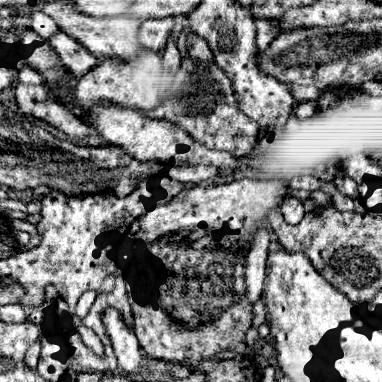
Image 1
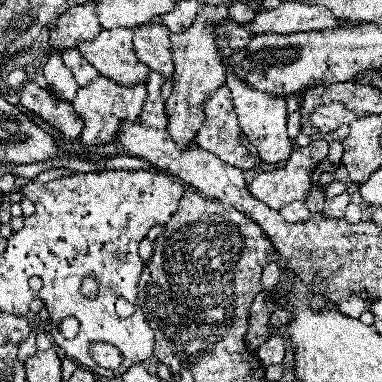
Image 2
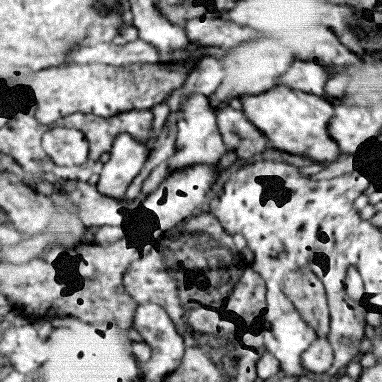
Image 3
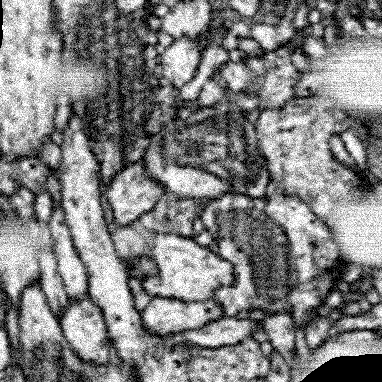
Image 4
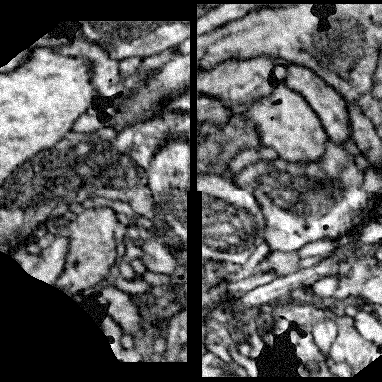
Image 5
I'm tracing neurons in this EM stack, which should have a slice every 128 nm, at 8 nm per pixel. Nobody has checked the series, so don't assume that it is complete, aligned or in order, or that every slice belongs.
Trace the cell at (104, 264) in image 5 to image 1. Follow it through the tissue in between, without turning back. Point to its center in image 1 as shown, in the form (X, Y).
(227, 29)

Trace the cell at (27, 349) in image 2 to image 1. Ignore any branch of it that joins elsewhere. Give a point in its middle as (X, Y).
(33, 354)

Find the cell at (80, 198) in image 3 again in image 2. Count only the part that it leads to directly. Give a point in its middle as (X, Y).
(286, 185)

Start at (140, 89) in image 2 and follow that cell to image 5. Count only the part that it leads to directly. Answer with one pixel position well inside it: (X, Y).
(285, 120)

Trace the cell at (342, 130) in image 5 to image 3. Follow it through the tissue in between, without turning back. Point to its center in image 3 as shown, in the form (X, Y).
(359, 121)

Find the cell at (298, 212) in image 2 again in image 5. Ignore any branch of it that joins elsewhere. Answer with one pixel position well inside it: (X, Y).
(156, 259)

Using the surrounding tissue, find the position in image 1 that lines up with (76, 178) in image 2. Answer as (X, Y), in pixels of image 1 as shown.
(80, 186)

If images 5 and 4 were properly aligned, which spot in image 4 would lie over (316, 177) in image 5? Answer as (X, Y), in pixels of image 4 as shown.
(256, 263)

